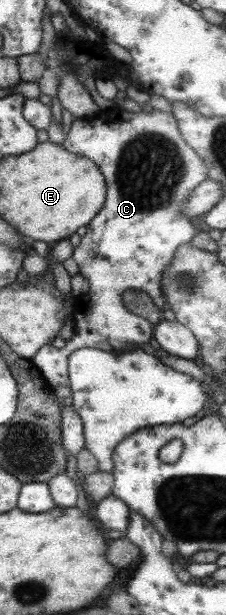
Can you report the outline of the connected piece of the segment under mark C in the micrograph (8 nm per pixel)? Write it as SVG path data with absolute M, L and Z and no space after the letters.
M122 108L101 110L93 118L73 119L61 146L67 152L83 156L95 163L101 171L105 184L105 201L103 207L87 224L86 233L73 247L71 258L78 266L78 274L89 282L89 290L81 294L72 312L73 335L61 348L47 344L38 348L31 364L45 378L53 390L60 410L72 404L71 391L67 374L67 356L81 348L95 348L113 355L130 352L130 347L139 343L152 343L154 325L139 316L130 314L122 304L122 293L125 290L138 289L145 292L154 304L163 310L165 299L160 290L160 273L173 259L177 247L189 243L195 235L191 218L181 214L181 205L187 195L193 192L201 181L207 178L207 167L196 152L189 148L177 128L177 121L172 113L159 110L132 113Z

